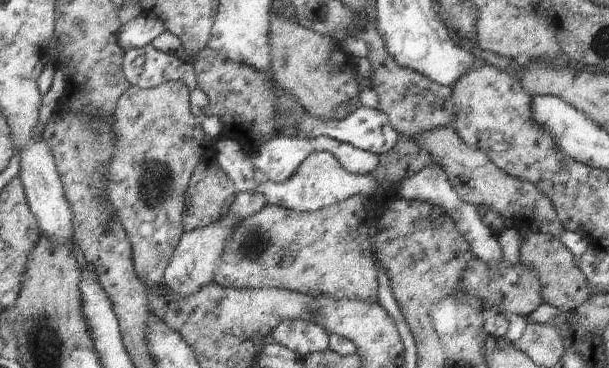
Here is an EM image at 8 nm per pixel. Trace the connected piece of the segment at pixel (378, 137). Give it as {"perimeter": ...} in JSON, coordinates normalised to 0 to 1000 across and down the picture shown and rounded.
{"perimeter":[[[591,285],[580,307],[562,326],[534,323],[530,329],[530,323],[521,323],[521,318],[514,318],[507,307],[498,307],[491,318],[491,340],[488,340],[488,375],[514,378],[522,370],[540,372],[626,424],[649,399],[654,364],[639,334],[635,313],[631,313],[624,299]]]}

